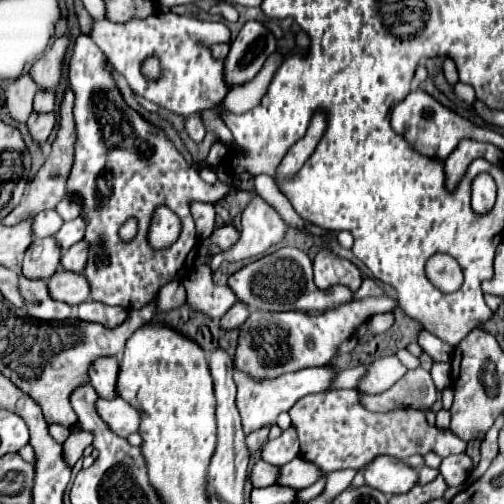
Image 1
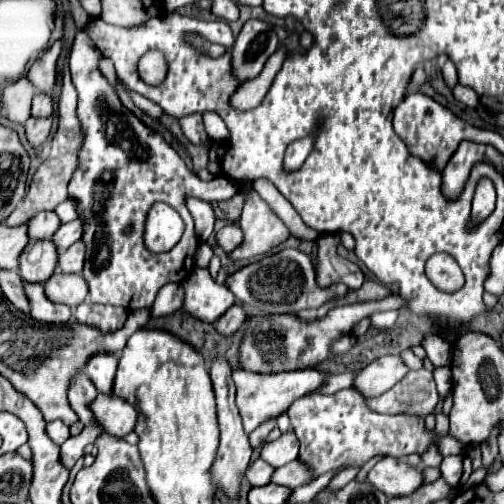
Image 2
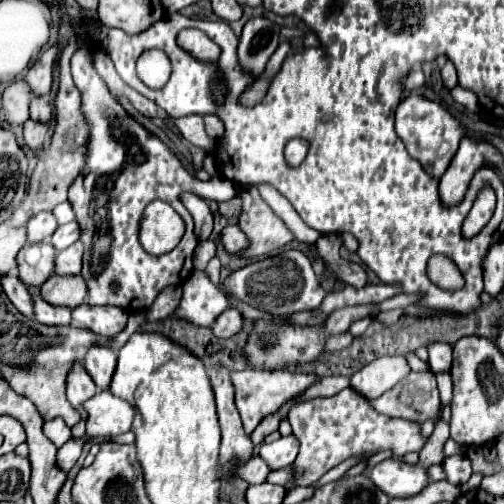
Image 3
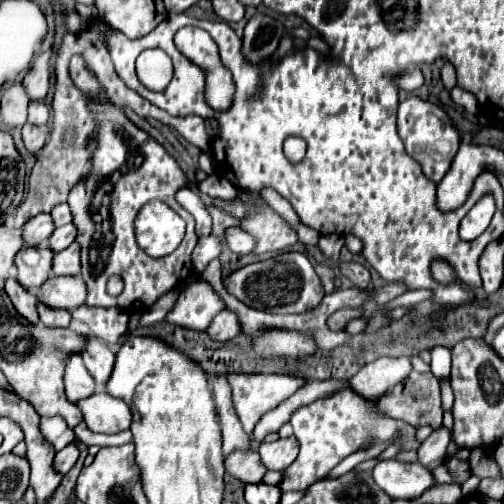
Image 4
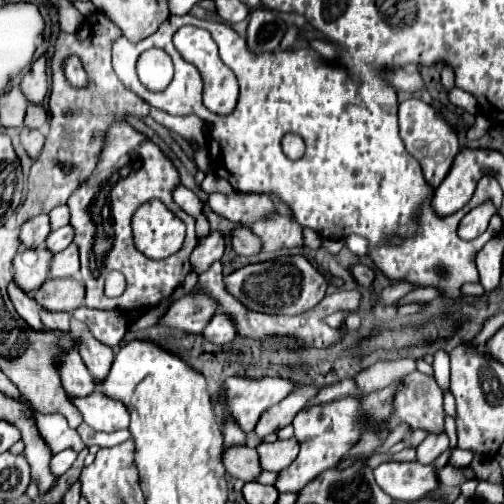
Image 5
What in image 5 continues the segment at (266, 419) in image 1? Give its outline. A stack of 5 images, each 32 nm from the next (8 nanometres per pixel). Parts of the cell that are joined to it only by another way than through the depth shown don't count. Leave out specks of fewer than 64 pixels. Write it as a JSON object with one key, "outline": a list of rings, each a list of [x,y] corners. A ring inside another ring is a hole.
{"outline":[[[232,376],[224,382],[228,392],[228,408],[244,432],[252,432],[260,416],[296,390],[296,382],[278,376],[242,378]]]}

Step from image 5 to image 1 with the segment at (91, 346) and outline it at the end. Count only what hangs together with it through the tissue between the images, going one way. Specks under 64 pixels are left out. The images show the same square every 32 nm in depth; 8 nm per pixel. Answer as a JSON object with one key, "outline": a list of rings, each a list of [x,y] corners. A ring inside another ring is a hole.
{"outline":[[[100,358],[90,368],[90,384],[98,392],[102,400],[114,400],[116,394],[116,382],[118,382],[118,360],[116,358]]]}

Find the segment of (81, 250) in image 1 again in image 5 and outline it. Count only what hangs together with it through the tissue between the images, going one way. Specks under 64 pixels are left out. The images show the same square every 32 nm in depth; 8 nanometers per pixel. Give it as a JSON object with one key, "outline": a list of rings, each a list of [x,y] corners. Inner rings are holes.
{"outline":[[[70,244],[62,252],[54,254],[52,266],[50,266],[50,276],[52,278],[76,278],[80,274],[80,258],[78,258],[78,246]]]}

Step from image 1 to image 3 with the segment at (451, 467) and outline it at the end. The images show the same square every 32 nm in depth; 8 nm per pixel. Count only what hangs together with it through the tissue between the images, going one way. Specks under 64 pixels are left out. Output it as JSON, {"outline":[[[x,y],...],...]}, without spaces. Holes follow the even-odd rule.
{"outline":[[[456,454],[456,456],[444,458],[442,468],[444,468],[446,480],[448,480],[450,484],[456,484],[456,486],[468,482],[468,478],[470,478],[470,474],[472,474],[470,460],[468,460],[464,454]]]}

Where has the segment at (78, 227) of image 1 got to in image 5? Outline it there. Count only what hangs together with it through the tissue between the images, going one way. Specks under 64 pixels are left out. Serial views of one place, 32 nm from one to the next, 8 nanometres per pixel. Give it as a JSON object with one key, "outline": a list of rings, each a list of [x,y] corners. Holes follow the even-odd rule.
{"outline":[[[68,224],[68,226],[62,226],[62,228],[54,230],[54,232],[48,236],[46,246],[48,246],[50,252],[56,254],[56,252],[64,250],[68,244],[72,244],[72,240],[74,240],[74,228]]]}

